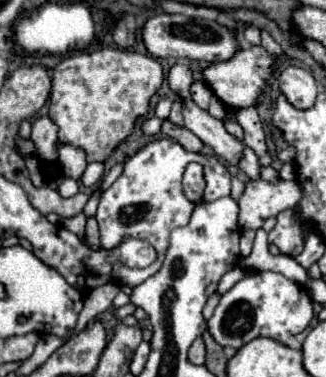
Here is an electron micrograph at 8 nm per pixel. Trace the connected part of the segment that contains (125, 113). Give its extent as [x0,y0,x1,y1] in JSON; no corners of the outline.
[49,47,163,163]

